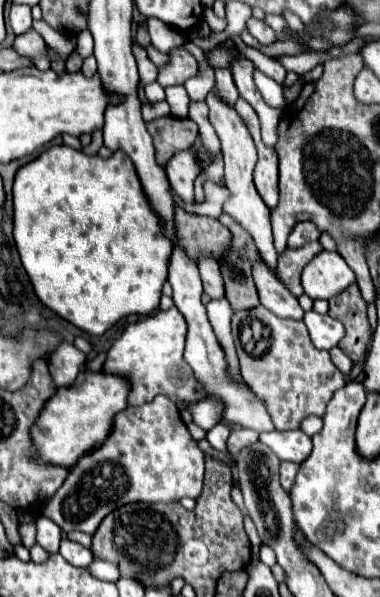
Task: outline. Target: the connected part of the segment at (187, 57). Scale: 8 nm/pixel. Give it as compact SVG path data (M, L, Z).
M173 48L173 52L169 52L169 56L171 56L169 64L159 70L157 82L161 86L175 86L175 84L181 84L181 82L197 76L199 64L191 52L183 50L183 48Z

